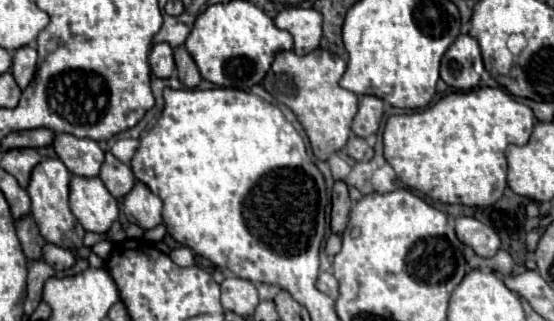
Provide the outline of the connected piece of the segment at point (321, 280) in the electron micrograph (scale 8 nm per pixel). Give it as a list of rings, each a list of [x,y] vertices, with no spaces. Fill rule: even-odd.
[[[320,272],[316,286],[320,286],[320,292],[328,294],[330,298],[338,298],[338,282],[330,272]]]

